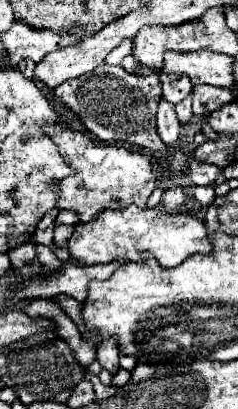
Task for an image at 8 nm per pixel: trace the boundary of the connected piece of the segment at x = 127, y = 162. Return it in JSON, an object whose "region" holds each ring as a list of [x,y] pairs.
{"region":[[[42,125],[42,133],[56,143],[62,157],[70,157],[70,167],[76,169],[72,177],[66,177],[58,183],[56,209],[74,211],[78,213],[80,223],[88,223],[104,209],[122,209],[122,205],[146,208],[146,201],[156,187],[152,163],[146,155],[94,141],[92,137],[86,137],[86,133],[74,131],[66,125]]]}

